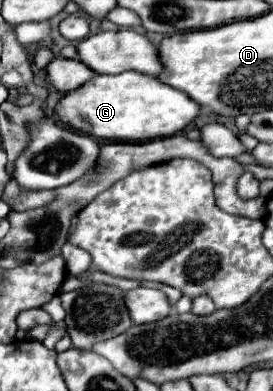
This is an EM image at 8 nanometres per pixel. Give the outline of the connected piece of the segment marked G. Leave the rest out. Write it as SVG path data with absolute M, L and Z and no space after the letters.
M126 71L120 75L96 75L80 89L62 97L56 111L62 123L86 135L110 141L146 141L180 133L200 115L202 107L186 93L164 85L158 77Z

